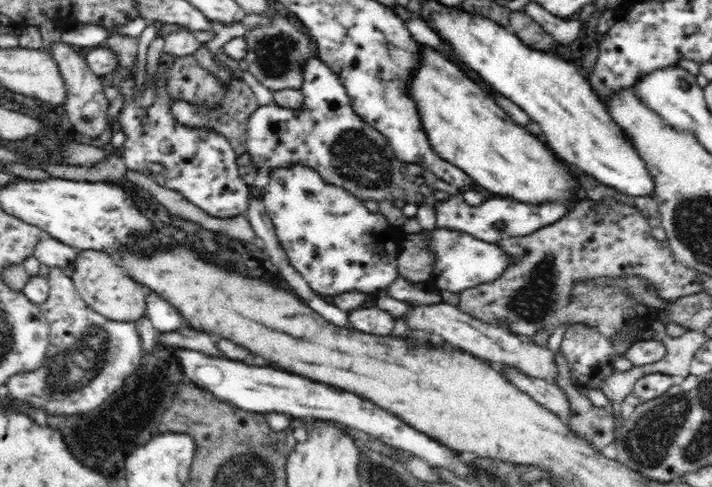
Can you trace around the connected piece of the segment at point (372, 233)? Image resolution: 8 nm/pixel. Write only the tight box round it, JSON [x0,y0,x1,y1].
[259,164,399,296]

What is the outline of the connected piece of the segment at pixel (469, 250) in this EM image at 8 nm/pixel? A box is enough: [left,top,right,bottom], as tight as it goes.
[428,228,511,294]

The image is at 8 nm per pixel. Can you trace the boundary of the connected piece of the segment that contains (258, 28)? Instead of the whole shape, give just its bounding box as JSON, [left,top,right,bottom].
[243,6,314,92]

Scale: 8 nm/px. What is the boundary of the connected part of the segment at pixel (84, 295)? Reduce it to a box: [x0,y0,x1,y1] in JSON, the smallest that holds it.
[70,250,152,322]

